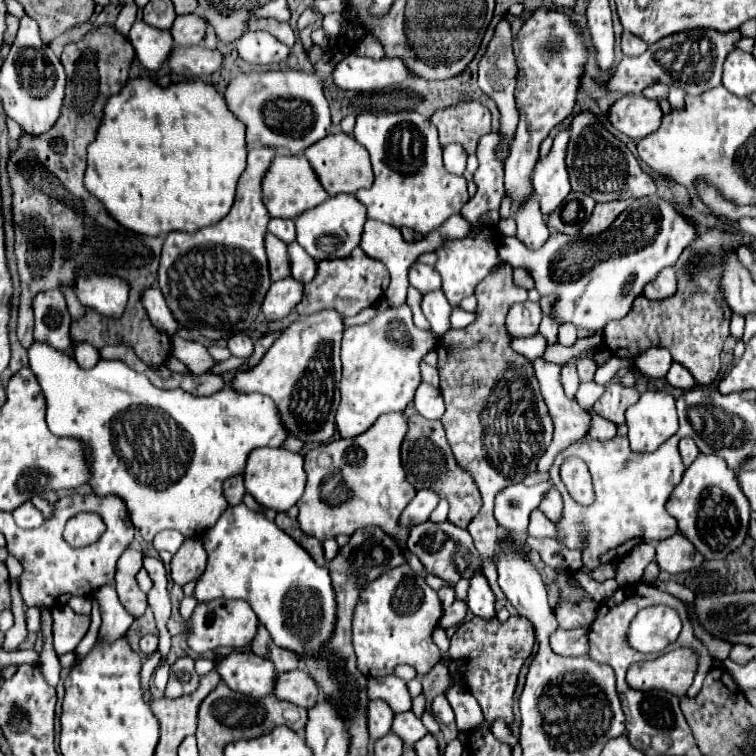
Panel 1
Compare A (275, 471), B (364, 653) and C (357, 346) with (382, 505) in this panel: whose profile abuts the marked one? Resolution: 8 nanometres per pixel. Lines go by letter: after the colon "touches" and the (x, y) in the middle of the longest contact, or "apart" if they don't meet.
A: touches (305, 482)
B: touches (412, 569)
C: touches (370, 425)

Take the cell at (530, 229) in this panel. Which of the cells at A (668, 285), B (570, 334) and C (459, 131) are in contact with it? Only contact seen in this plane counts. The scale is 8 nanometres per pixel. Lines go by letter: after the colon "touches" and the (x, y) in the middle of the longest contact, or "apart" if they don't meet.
A: apart
B: apart
C: apart

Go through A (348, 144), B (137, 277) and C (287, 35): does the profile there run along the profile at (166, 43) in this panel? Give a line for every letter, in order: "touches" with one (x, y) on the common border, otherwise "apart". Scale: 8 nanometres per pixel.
A: apart
B: touches (132, 46)
C: apart

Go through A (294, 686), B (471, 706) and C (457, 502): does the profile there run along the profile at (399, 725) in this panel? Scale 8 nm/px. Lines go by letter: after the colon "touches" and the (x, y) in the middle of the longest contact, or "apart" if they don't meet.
A: apart
B: apart
C: apart

